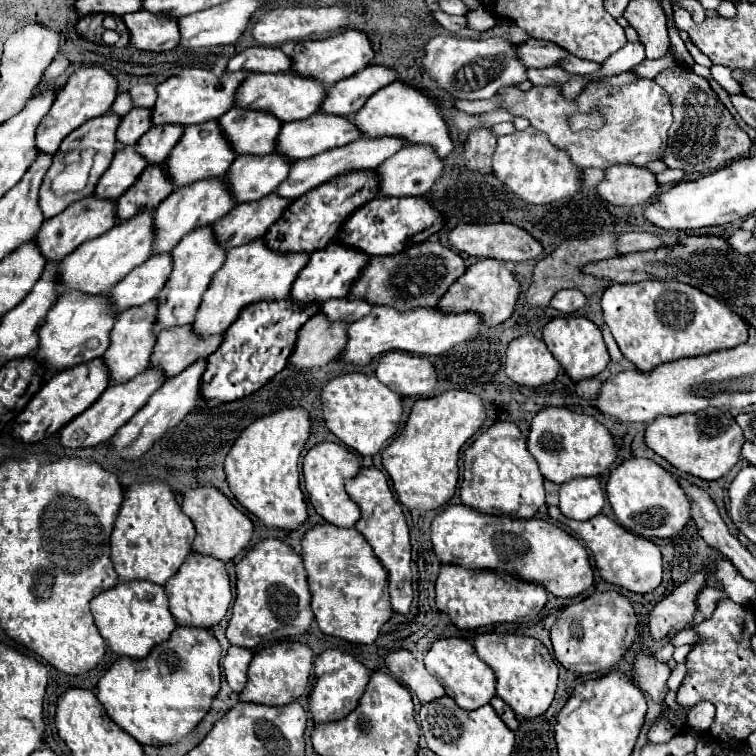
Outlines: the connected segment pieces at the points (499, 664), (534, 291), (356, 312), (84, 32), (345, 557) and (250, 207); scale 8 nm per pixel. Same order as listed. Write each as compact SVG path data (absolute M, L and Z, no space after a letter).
M480 633L474 639L476 653L480 659L490 665L496 673L496 695L512 707L512 711L524 719L534 719L542 715L556 693L558 667L548 653L548 649L532 637L516 635L498 635L498 633Z
M604 233L604 235L598 235L598 237L588 237L588 239L568 239L564 241L554 253L546 255L544 259L540 259L534 267L534 273L532 273L532 283L526 291L526 301L528 305L532 307L546 307L548 301L552 299L552 295L560 289L568 289L568 287L574 287L574 289L580 289L582 293L586 295L592 295L592 293L598 293L600 289L608 287L610 283L608 281L600 281L596 277L588 277L582 273L582 267L588 265L588 263L594 263L598 259L608 259L608 257L614 257L616 255L616 243L614 243L614 233Z
M336 299L336 301L326 301L322 305L322 311L330 323L334 323L334 321L352 323L360 317L366 317L370 313L370 309L372 309L372 305L362 301L362 299L356 299L356 301Z
M88 15L88 17L82 17L78 23L76 23L76 33L78 35L82 35L84 39L88 39L88 41L96 41L96 43L100 43L100 35L104 33L104 25L102 25L102 21L104 21L104 17L106 15Z
M330 523L316 525L302 539L302 559L308 571L312 611L326 635L350 643L374 643L382 625L392 615L388 597L388 573L374 555L368 541L356 529L342 529Z
M276 193L254 203L236 205L226 217L212 225L218 245L232 249L264 237L268 227L280 219L286 205L290 205L290 201L278 197Z

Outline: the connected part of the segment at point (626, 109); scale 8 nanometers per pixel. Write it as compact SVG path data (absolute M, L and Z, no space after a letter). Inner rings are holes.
M638 79L638 81L634 81L630 85L622 85L622 87L606 85L602 81L596 81L596 83L586 85L582 89L582 93L572 101L562 95L560 85L540 85L540 87L532 87L530 91L520 91L518 87L502 87L498 91L498 97L500 97L500 109L506 109L514 117L526 117L530 121L530 125L534 129L546 133L548 139L552 141L552 145L562 149L578 169L586 169L586 167L608 169L608 167L618 165L618 163L630 163L630 165L644 167L648 161L660 159L664 155L666 131L672 125L670 99L664 93L664 89L660 89L660 85L656 85L656 81L652 81L652 79ZM590 111L598 111L604 117L604 127L598 129L598 131L582 129L582 131L574 133L570 129L568 117L572 113L590 113Z

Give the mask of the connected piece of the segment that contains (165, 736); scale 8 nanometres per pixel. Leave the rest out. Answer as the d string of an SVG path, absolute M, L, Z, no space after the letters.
M176 627L172 637L142 659L134 661L120 657L106 675L98 681L98 701L106 709L108 717L130 737L142 745L172 745L186 737L208 713L212 699L220 691L220 645L208 629L200 627Z

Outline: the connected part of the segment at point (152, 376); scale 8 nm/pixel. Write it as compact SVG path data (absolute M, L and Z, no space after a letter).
M146 369L144 373L136 375L134 379L130 379L128 383L122 385L110 385L98 399L96 403L86 409L84 413L80 413L74 421L70 421L62 431L60 431L60 445L66 451L74 451L74 449L88 449L88 447L96 447L98 443L108 441L126 421L130 421L130 417L140 411L144 407L144 403L150 399L150 395L164 383L164 375L158 369Z

